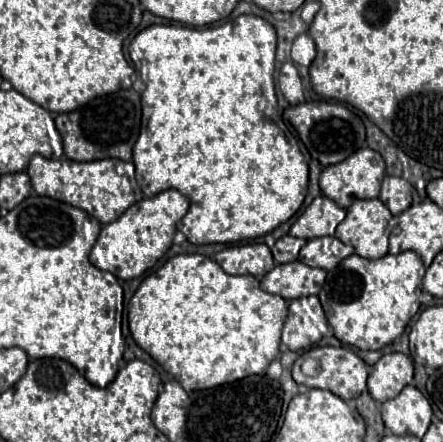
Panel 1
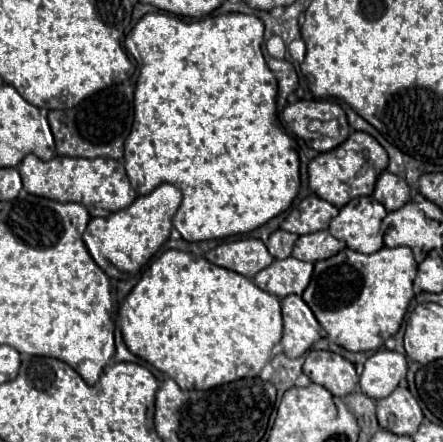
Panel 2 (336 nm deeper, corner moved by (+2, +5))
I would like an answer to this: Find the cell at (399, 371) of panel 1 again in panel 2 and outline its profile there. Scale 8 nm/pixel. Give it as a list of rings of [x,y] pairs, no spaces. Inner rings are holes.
[[[380,349],[364,363],[360,389],[372,399],[384,399],[398,387],[400,379],[404,379],[406,373],[407,359],[404,359],[404,355]]]

